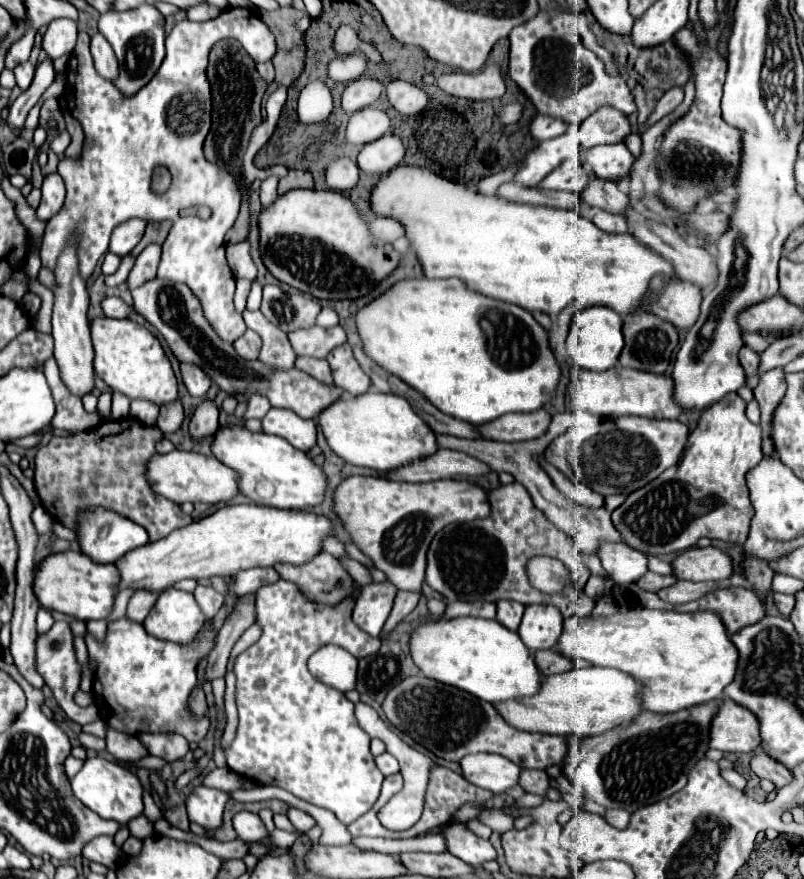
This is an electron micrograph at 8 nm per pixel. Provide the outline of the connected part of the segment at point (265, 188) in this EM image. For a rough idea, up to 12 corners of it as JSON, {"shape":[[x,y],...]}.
{"shape":[[271,176],[261,184],[261,204],[277,200],[279,178]]}

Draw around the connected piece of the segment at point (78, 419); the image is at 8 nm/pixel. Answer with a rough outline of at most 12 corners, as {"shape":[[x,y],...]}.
{"shape":[[55,358],[43,364],[53,390],[53,430],[81,432],[99,424],[61,380]]}

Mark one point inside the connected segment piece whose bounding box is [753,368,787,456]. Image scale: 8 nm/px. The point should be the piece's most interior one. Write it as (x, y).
(772, 385)

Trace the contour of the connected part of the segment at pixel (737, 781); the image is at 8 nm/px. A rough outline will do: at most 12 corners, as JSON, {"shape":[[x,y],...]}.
{"shape":[[733,768],[721,770],[721,776],[733,786],[743,790],[745,778]]}

